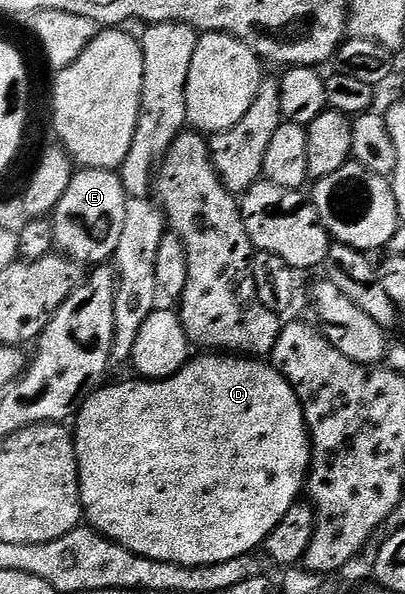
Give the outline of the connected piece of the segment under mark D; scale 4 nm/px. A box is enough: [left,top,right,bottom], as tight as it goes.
[73,353,313,567]

